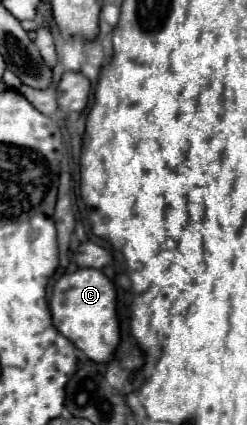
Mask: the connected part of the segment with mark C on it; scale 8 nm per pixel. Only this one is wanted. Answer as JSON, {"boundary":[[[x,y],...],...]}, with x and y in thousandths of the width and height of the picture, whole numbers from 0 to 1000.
{"boundary":[[[316,631],[291,645],[259,645],[219,668],[219,692],[202,701],[202,734],[219,767],[364,847],[429,856],[462,842],[486,809],[486,767],[470,739],[470,682],[413,635]]]}

